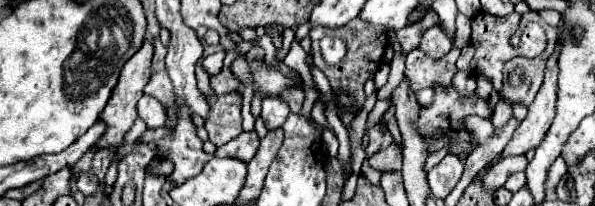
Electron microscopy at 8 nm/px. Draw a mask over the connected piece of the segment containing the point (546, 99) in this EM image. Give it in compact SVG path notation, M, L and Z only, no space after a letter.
M554 52L546 62L546 76L542 82L540 92L536 94L536 100L532 106L528 106L526 118L516 128L514 136L506 144L506 148L500 152L500 158L526 154L532 148L538 148L542 138L546 136L552 118L556 114L556 88L558 88L558 52Z

